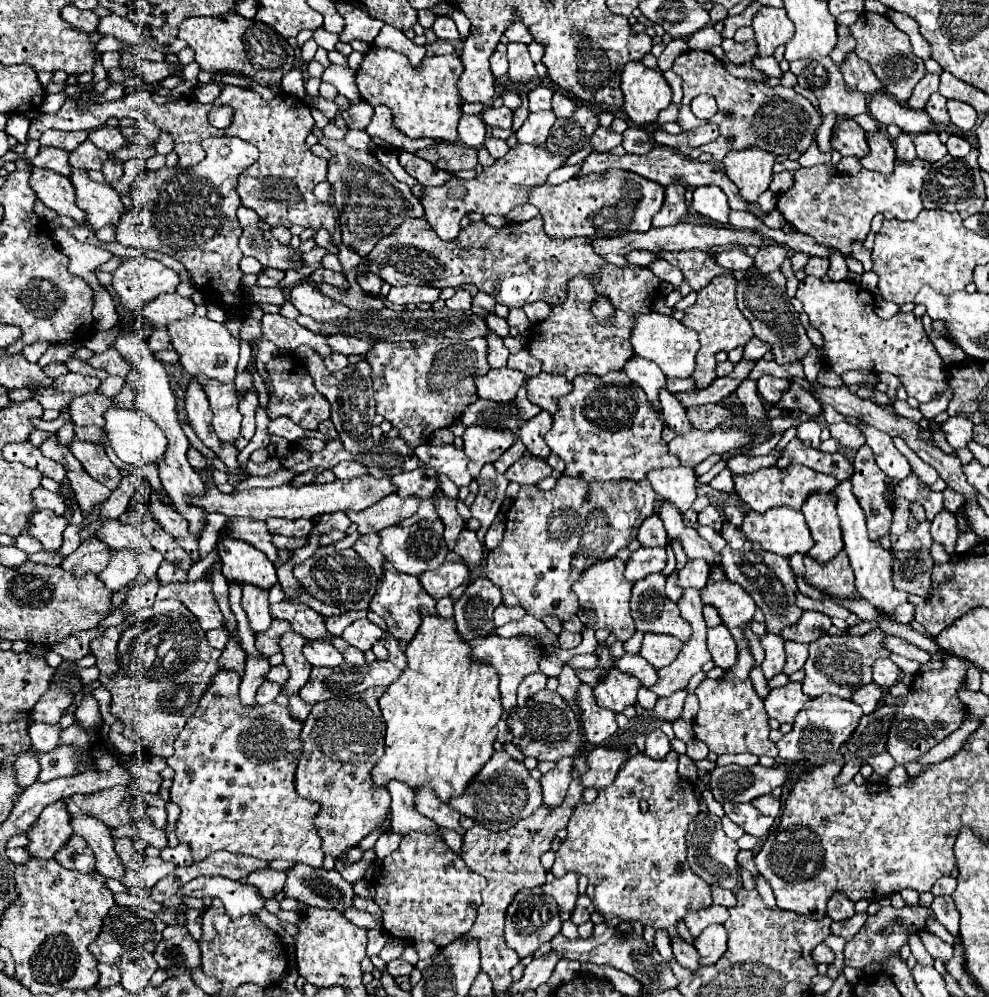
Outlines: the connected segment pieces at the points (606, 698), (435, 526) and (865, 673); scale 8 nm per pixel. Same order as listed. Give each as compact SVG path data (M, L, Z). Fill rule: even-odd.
M611 668L607 680L601 680L593 692L601 708L621 714L627 706L633 706L637 702L639 686L641 686L639 680L635 680L633 676L621 674L617 668Z
M419 520L407 528L403 526L389 526L383 528L379 532L379 550L383 552L383 556L395 566L395 570L399 572L407 572L407 574L415 574L419 576L419 572L425 570L435 570L443 564L447 550L445 538L443 538L443 522L441 520Z
M871 630L863 636L829 636L823 634L819 640L809 644L809 658L803 666L805 678L803 678L803 692L811 698L817 698L825 692L841 696L841 698L851 698L855 690L859 690L863 684L871 682L871 664L877 658L889 656L889 652L881 646L883 642L883 630Z

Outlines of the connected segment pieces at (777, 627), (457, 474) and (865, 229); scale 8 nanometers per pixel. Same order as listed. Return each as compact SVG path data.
M729 520L723 522L723 528L719 534L727 542L725 548L721 550L725 576L729 580L735 580L737 584L741 584L743 590L747 590L751 594L755 604L765 614L767 630L773 634L779 634L785 626L795 624L799 620L799 616L803 614L803 610L795 604L797 584L795 584L795 574L789 568L787 558L775 556L771 552L763 552L763 548L759 548L759 544L751 544L747 538L743 538L743 532L739 528L735 528Z
M421 444L415 448L417 458L435 468L439 474L445 474L449 480L453 480L457 486L469 486L473 476L467 472L469 458L461 448L455 448L453 444L447 446L433 446L433 444Z
M915 158L913 162L895 160L895 170L891 174L863 168L857 176L847 176L821 164L813 168L799 168L795 172L795 184L779 196L777 210L791 226L795 226L797 232L809 234L817 240L817 244L835 248L849 256L853 242L865 242L875 214L893 212L899 220L917 218L923 210L921 186L929 168L931 164L921 158Z

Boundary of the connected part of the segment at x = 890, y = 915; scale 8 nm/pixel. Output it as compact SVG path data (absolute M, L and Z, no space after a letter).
M893 906L881 908L875 916L869 916L867 922L863 924L863 928L853 936L853 940L847 942L845 950L843 950L843 966L853 966L853 968L865 968L871 962L883 962L883 956L887 956L887 952L899 952L903 944L907 944L909 932L917 932L919 926L925 926L927 916L933 914L929 908L901 908L895 910Z

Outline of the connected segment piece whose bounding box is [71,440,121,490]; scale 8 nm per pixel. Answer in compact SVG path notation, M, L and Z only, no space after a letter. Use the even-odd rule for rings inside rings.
M73 440L71 442L71 452L81 462L81 466L85 468L85 472L93 480L101 482L109 490L115 490L119 486L121 472L107 458L107 454L105 454L105 450L101 446L95 446L95 444L89 444L89 442L81 442L81 440Z

